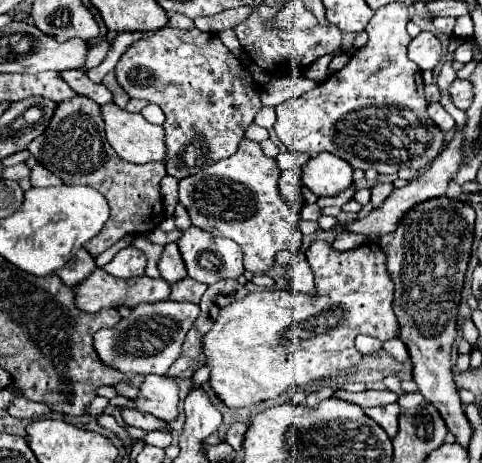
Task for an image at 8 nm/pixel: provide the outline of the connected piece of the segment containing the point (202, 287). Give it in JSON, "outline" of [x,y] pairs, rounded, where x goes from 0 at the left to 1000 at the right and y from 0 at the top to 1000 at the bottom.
{"outline":[[[386,600],[386,605],[373,605],[373,609],[361,609],[357,613],[357,639],[353,648],[357,652],[398,652],[398,657],[411,657],[419,635],[427,631],[427,613],[415,613],[398,600]]]}

